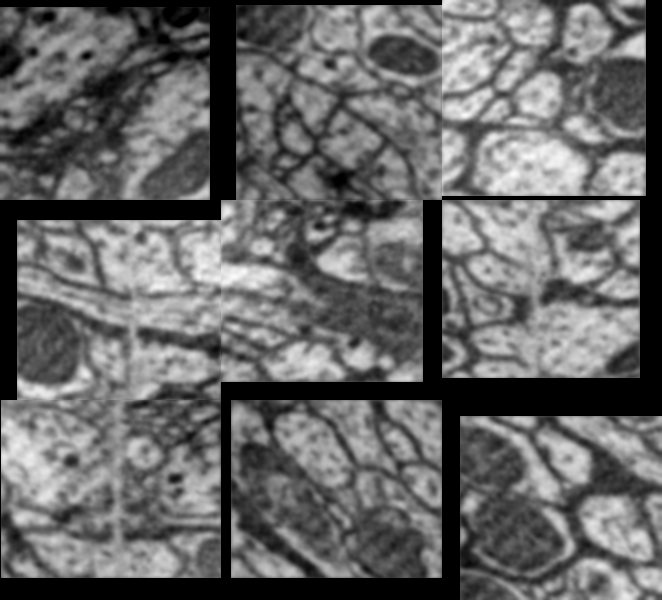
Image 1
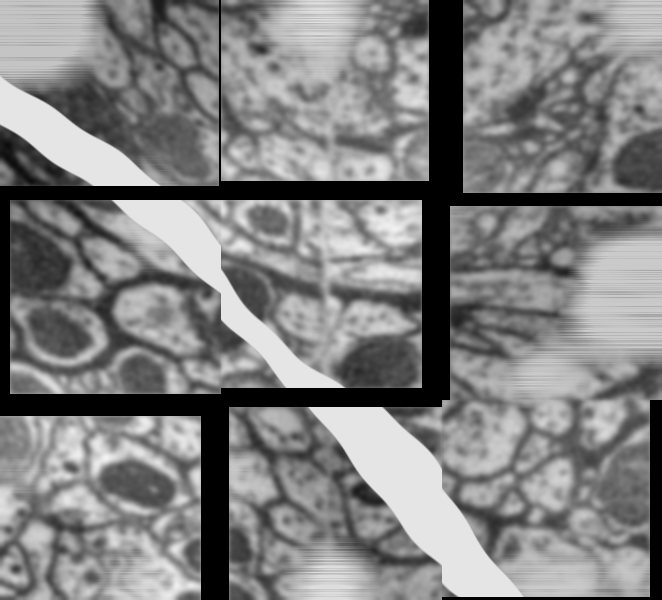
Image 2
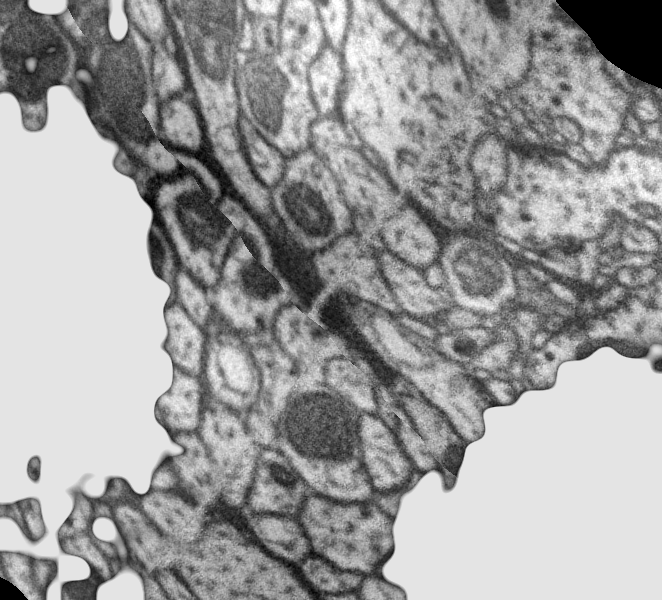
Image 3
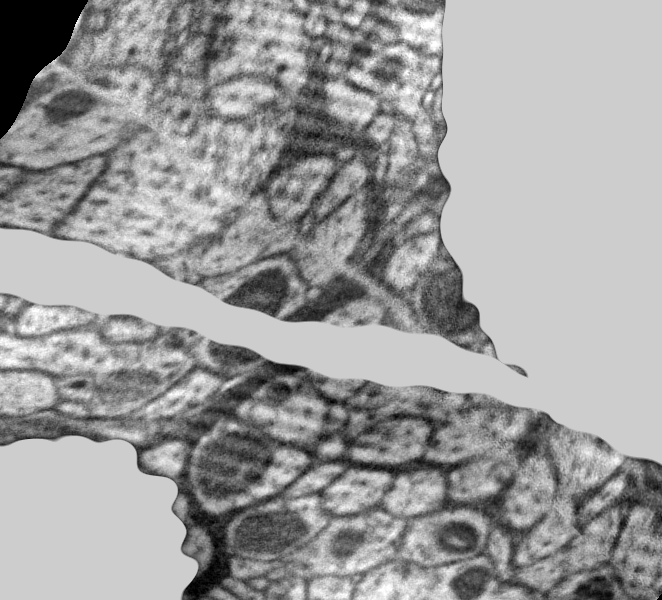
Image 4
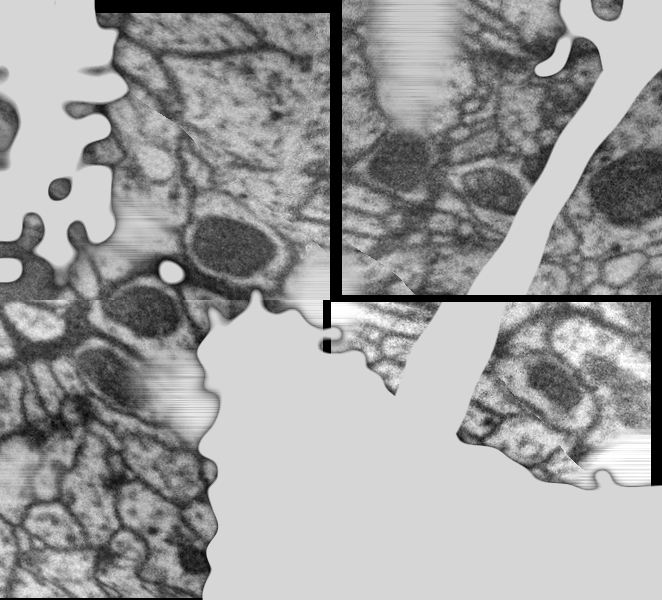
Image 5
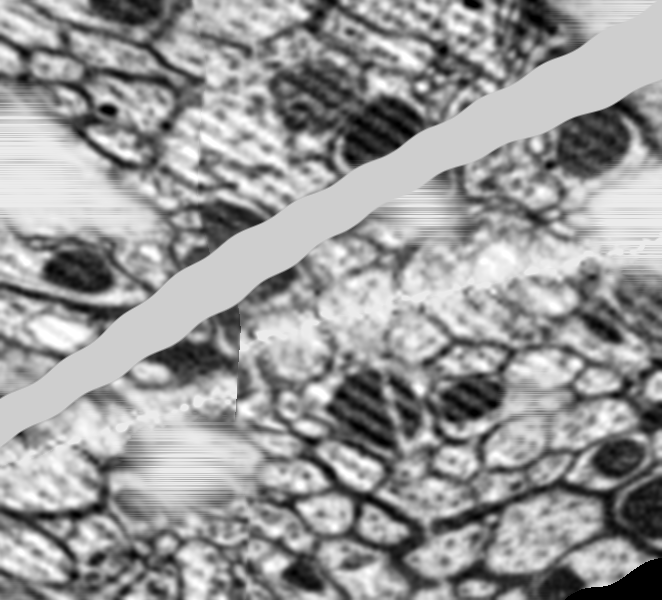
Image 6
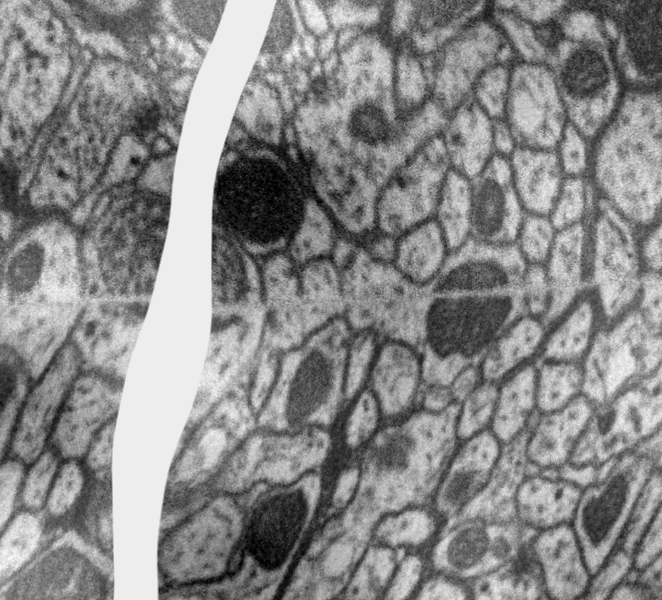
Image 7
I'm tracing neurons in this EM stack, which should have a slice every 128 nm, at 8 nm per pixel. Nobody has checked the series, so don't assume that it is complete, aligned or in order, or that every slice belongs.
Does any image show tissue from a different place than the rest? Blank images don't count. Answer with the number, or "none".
none

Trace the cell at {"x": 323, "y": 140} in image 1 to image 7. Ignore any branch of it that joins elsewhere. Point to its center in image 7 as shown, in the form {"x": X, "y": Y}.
{"x": 542, "y": 502}

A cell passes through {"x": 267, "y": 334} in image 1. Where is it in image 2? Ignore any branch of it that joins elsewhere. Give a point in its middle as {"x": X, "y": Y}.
{"x": 516, "y": 346}

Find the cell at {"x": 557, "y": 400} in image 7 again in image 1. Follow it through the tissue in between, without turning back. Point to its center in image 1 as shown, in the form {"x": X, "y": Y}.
{"x": 446, "y": 226}

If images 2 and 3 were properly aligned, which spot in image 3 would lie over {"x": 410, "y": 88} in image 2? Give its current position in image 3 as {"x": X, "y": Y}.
{"x": 496, "y": 193}

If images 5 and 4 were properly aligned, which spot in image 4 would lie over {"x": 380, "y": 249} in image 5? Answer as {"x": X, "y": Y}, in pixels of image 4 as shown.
{"x": 376, "y": 188}

